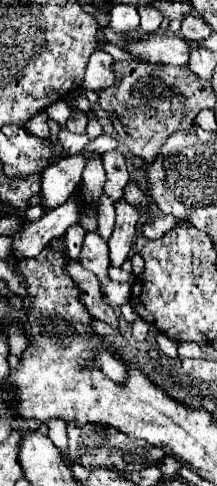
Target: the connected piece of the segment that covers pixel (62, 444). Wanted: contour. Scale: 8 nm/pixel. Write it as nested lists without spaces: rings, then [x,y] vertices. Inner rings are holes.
[[[50,420],[48,428],[50,428],[50,440],[54,442],[54,446],[60,452],[64,452],[68,448],[68,442],[66,442],[66,422],[64,420]]]

